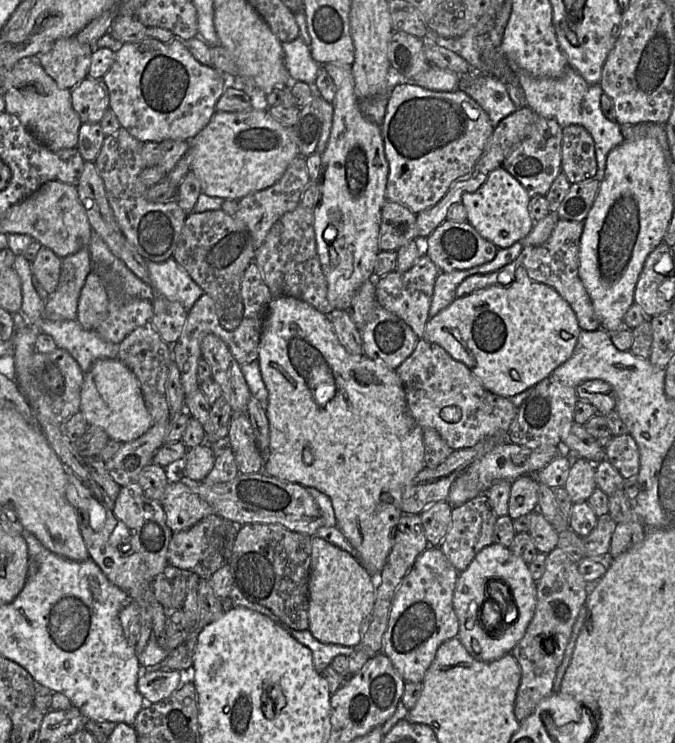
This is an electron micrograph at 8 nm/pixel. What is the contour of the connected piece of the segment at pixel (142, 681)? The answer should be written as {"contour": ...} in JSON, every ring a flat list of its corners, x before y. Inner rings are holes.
{"contour":[[159,667,143,669,137,681,137,689,144,699,153,704,169,697,185,677,185,672,178,670,163,670]]}

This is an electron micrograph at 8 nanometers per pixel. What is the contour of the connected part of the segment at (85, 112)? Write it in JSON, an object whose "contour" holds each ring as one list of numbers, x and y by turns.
{"contour":[[84,78,71,90,72,107,82,123,99,123,109,109,109,93,102,79]]}

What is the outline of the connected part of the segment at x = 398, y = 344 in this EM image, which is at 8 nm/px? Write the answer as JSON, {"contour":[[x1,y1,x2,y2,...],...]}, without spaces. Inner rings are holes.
{"contour":[[377,304,360,330,363,354,396,369,415,349,419,340,409,325]]}

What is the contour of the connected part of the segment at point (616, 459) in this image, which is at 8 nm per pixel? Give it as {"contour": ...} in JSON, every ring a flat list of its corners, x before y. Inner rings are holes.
{"contour":[[628,433,613,437,605,447,605,459,625,479,634,479,640,469,640,452,634,438]]}

